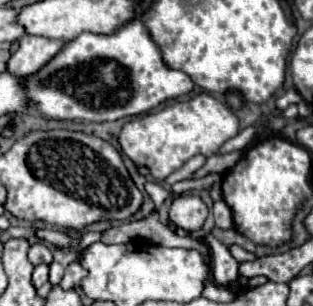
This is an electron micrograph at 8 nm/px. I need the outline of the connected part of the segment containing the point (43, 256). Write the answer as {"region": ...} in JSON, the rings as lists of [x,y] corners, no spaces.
{"region":[[[36,242],[30,246],[30,252],[28,252],[28,260],[38,266],[38,264],[50,264],[52,262],[52,252],[48,250],[48,246]]]}

